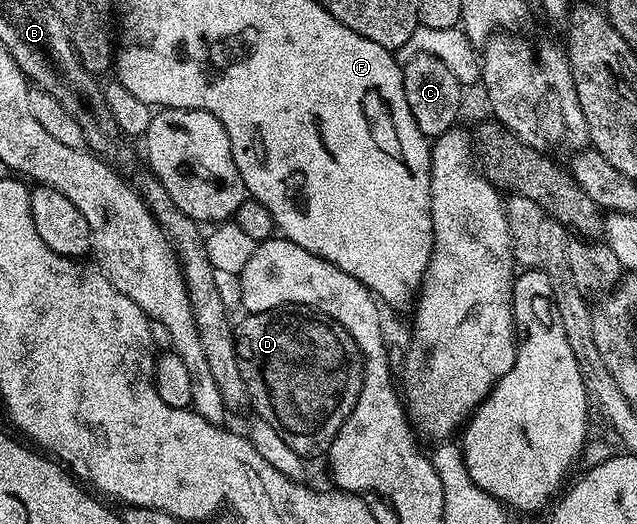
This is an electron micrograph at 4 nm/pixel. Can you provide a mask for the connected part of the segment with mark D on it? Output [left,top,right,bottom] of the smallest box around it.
[234,307,363,457]

